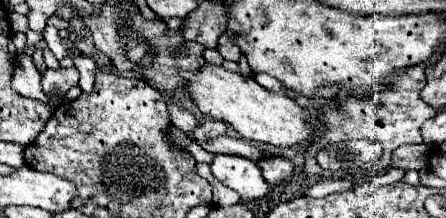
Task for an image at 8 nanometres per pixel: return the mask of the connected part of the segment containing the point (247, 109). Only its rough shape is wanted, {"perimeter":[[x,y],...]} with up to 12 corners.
{"perimeter":[[205,64],[181,72],[197,108],[245,140],[291,148],[305,108],[251,76]]}

